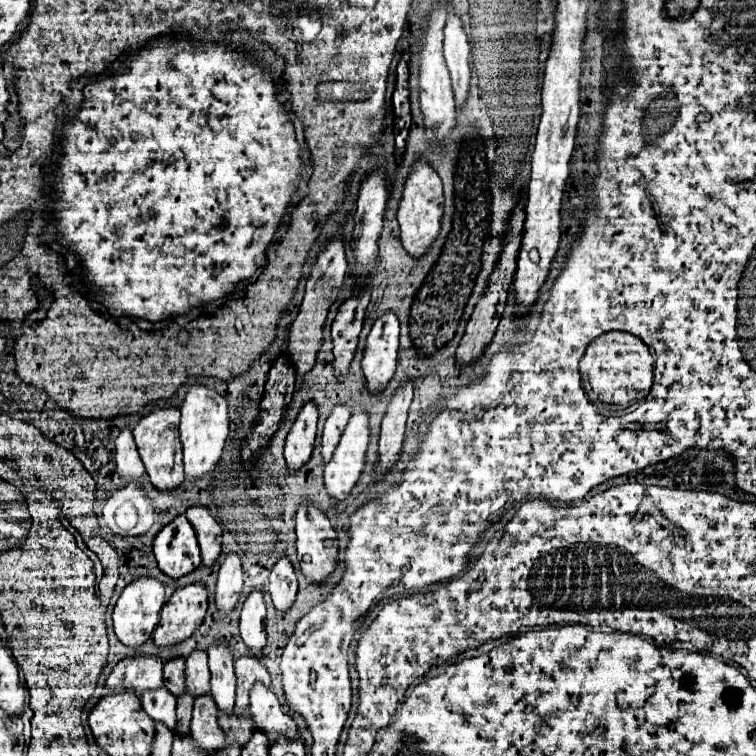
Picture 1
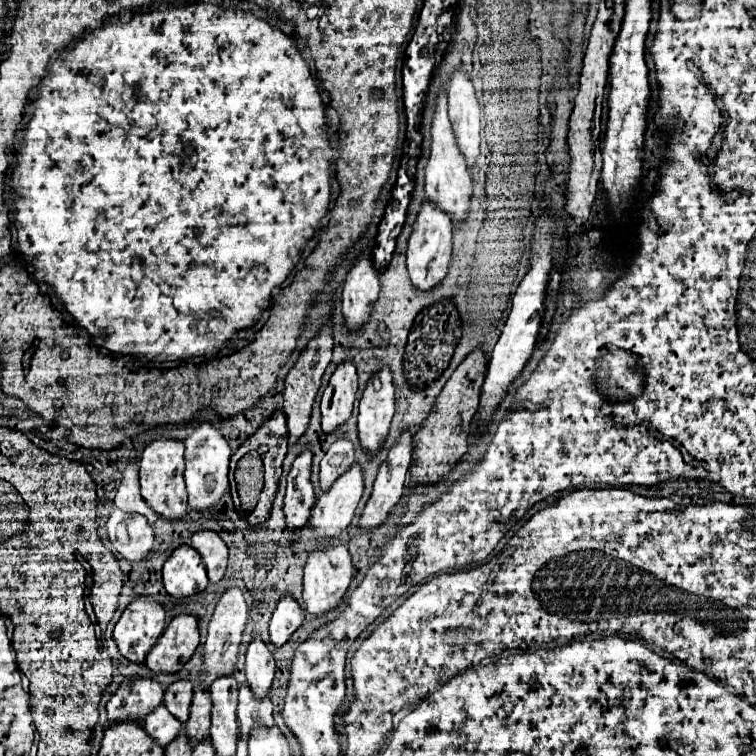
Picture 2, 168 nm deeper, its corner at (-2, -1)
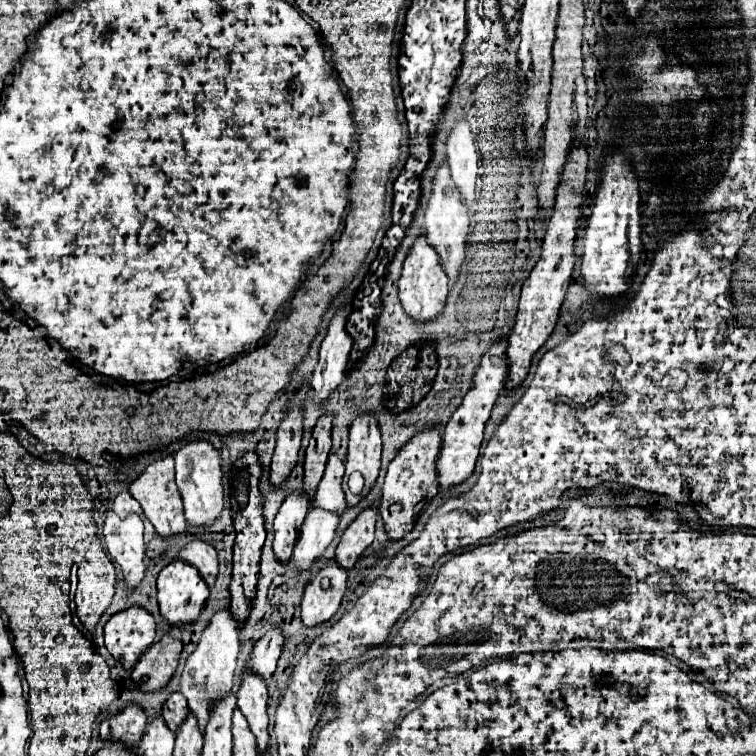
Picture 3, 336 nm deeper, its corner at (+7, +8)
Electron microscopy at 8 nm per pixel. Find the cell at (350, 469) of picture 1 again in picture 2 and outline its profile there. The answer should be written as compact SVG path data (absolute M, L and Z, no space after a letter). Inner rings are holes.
M350 465L334 485L324 491L312 509L310 525L316 529L316 537L334 537L346 529L354 517L356 505L362 497L364 475L362 467Z

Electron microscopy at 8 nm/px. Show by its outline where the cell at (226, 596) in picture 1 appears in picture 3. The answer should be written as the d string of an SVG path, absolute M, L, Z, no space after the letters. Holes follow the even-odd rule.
M225 608L225 610L215 612L195 652L187 658L187 664L181 676L181 694L187 698L189 710L197 718L201 732L205 730L205 724L209 722L209 708L213 708L213 704L221 700L221 696L225 696L225 692L231 692L233 688L237 654L239 654L239 626L233 620L229 608Z

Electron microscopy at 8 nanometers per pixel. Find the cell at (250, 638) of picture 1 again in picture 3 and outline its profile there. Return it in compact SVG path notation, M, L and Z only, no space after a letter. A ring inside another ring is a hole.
M245 670L241 676L241 690L237 696L237 708L243 712L243 716L249 722L251 732L257 738L257 752L265 752L267 740L269 740L267 700L269 700L269 696L267 696L265 680L251 674L249 670Z

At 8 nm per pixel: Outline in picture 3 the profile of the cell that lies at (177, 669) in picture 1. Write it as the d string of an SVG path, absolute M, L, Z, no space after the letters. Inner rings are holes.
M181 692L171 694L171 698L163 706L163 720L165 720L167 728L171 732L177 732L187 716L189 716L189 708L185 704L185 696Z

